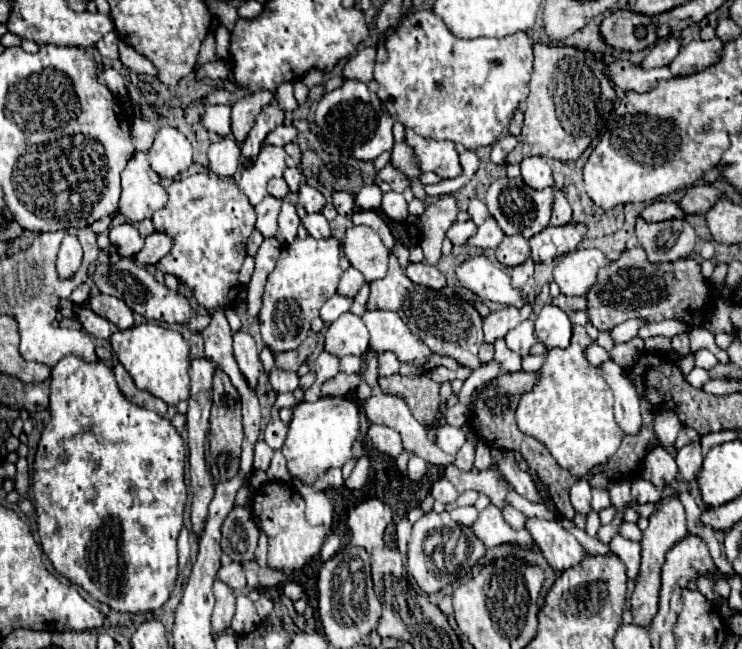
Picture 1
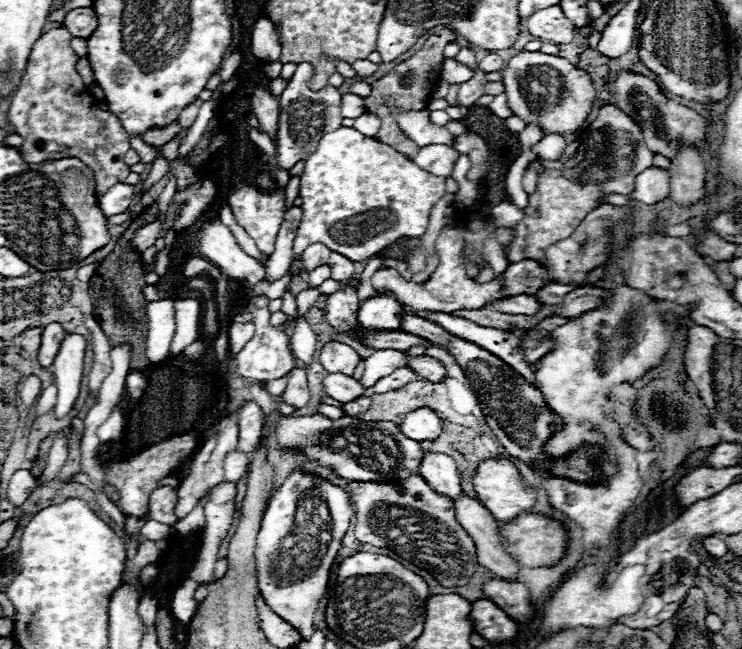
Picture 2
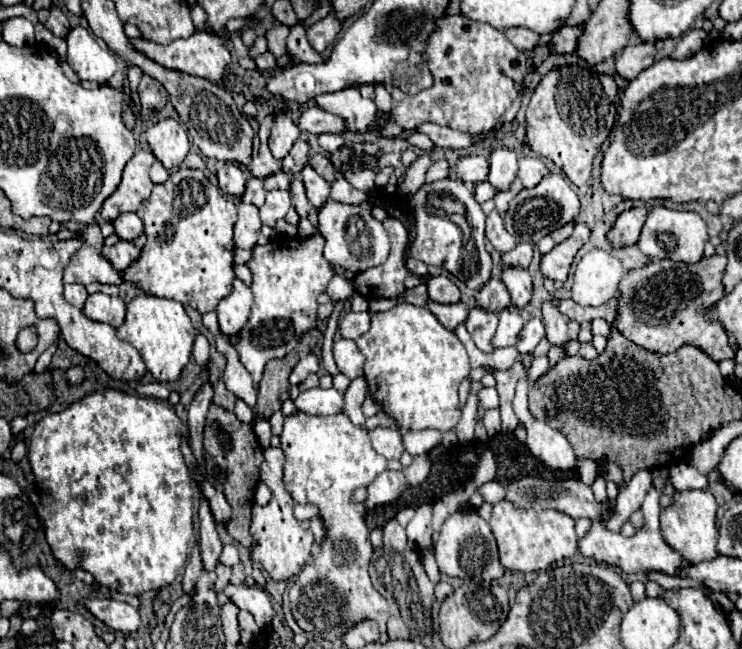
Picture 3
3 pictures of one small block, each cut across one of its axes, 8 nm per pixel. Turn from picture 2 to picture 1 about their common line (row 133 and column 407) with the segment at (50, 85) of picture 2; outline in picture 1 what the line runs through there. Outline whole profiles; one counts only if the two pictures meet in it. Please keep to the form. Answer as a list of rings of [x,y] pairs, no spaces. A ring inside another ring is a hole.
[[[430,10],[410,12],[386,38],[388,60],[376,62],[374,80],[380,84],[378,98],[394,120],[412,128],[426,140],[450,140],[468,150],[492,144],[510,124],[514,110],[526,102],[532,74],[532,38],[524,32],[506,38],[462,40],[448,32],[442,18]]]

